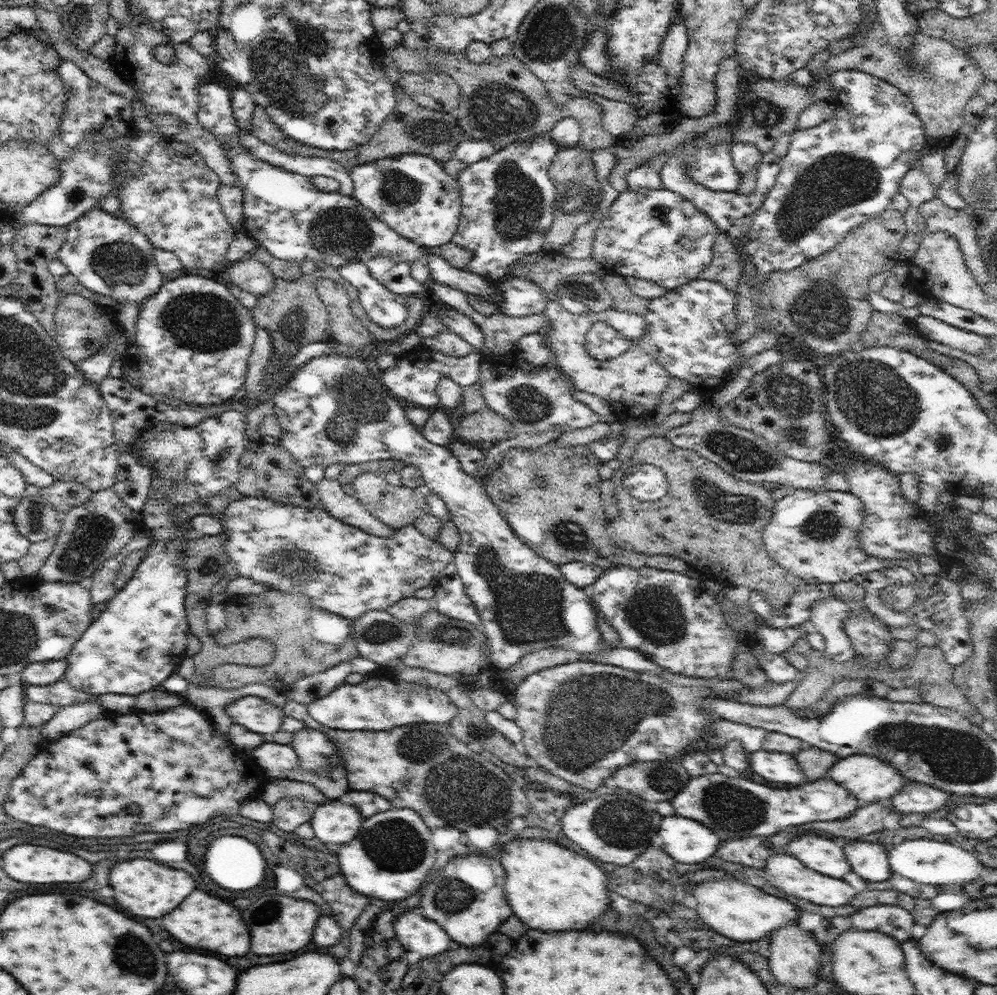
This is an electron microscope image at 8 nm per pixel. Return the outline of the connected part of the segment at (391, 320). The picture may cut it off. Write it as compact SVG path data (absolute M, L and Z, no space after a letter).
M350 262L342 266L339 272L342 279L359 292L360 304L374 323L382 328L392 328L408 319L408 296L395 294L382 286L376 278L370 276L366 263Z

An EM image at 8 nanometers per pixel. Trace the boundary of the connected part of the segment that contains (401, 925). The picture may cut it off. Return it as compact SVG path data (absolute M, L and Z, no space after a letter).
M416 912L402 914L393 927L404 950L418 952L424 960L442 954L448 946L453 946L451 938L440 928L440 924L434 924L434 920L426 920Z

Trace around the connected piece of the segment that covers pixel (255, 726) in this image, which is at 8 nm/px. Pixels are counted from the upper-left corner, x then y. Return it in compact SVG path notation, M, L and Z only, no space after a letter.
M243 696L227 706L231 723L236 722L252 732L266 738L281 730L283 709L259 696Z

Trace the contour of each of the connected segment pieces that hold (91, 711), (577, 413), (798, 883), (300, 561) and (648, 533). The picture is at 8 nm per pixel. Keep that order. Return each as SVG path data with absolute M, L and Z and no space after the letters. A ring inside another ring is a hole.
M82 702L60 707L51 720L42 727L42 739L58 740L71 730L80 728L92 720L98 720L105 714L100 703Z
M515 349L504 355L491 355L486 359L494 367L492 372L496 377L484 380L482 392L487 407L506 417L513 424L515 433L544 432L554 430L556 426L564 426L566 430L588 428L601 420L601 416L594 413L584 402L574 398L576 390L570 379L552 364L534 366L530 364L520 352Z
M788 853L772 855L767 861L763 870L770 873L774 880L768 882L768 886L772 885L786 892L788 895L794 895L798 898L808 899L814 904L824 906L843 906L852 903L852 899L856 896L857 891L846 883L844 879L826 876L825 874L816 872L807 866L804 866L796 857L790 856Z
M243 495L227 506L221 518L223 532L227 536L226 552L238 575L268 584L280 592L305 591L314 606L350 620L357 619L366 611L386 611L399 600L414 597L453 560L453 552L449 548L443 547L438 540L426 537L413 524L395 529L390 536L379 537L342 523L342 520L330 516L322 504L304 508L290 503L280 504L269 498Z
M652 435L637 442L632 451L632 458L620 463L611 481L617 492L620 516L608 523L608 533L616 544L622 544L647 556L666 554L681 558L691 568L698 568L702 574L716 576L732 584L743 584L751 590L762 590L760 592L764 596L776 596L770 598L774 606L787 604L790 595L805 583L802 578L772 560L765 549L763 532L770 523L776 501L772 500L771 492L768 492L768 488L764 488L762 483L740 480L726 472L719 464L700 456L695 450L680 448L661 435ZM642 463L659 466L667 476L668 492L657 501L636 499L623 485L623 474L628 468Z

